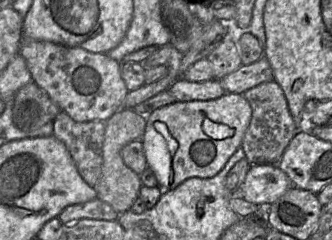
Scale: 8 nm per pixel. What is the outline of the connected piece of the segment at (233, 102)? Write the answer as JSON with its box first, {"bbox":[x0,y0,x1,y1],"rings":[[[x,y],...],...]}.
{"bbox":[142,92,251,190],"rings":[[[227,92],[212,100],[175,101],[150,113],[147,116],[142,142],[147,166],[153,170],[159,187],[162,190],[171,190],[188,178],[214,177],[241,147],[251,116],[251,106],[243,94]]]}

